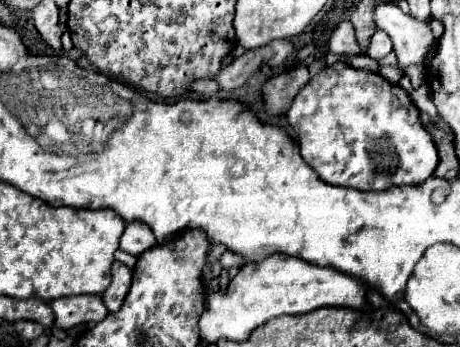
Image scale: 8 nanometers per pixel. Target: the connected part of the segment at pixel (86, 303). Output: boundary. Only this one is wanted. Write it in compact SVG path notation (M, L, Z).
M67 296L51 302L55 312L55 326L71 328L87 322L101 322L109 310L103 296Z

